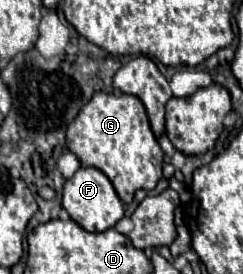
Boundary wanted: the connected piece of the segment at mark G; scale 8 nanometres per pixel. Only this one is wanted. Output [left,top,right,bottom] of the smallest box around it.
[67,92,163,204]

